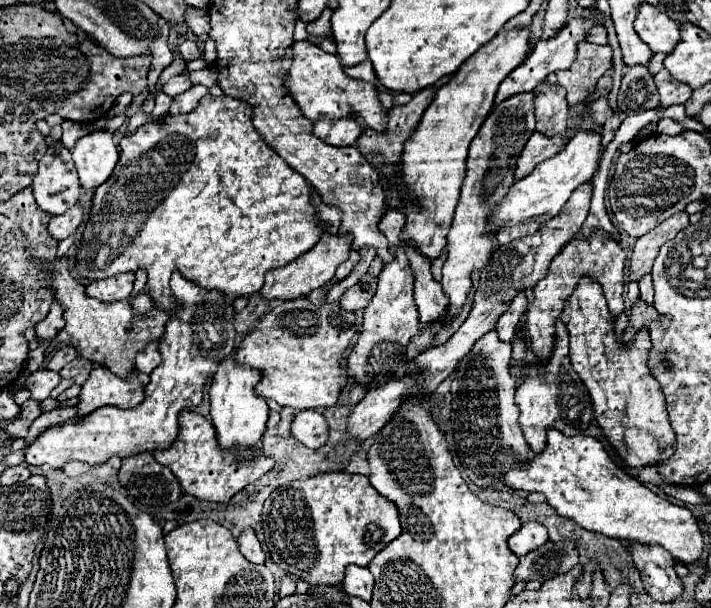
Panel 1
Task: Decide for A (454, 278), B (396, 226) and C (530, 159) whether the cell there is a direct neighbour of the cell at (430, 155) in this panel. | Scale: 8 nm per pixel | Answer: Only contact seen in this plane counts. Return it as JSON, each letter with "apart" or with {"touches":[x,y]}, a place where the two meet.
{"A":{"touches":[464,175]},"B":{"touches":[404,225]},"C":"apart"}

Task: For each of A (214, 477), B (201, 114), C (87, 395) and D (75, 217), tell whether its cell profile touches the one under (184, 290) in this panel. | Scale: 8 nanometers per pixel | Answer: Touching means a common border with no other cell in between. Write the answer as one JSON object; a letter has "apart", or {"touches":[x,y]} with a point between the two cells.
{"A":{"touches":[178,431]},"B":{"touches":[194,282]},"C":{"touches":[114,406]},"D":"apart"}

